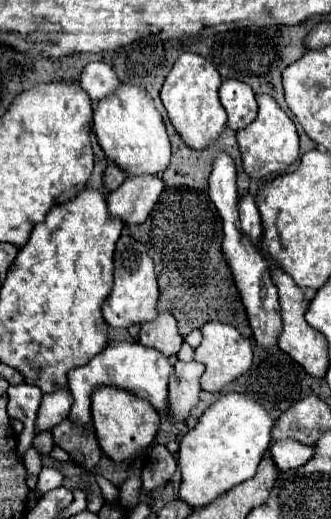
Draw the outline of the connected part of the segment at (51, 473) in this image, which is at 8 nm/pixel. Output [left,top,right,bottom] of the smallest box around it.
[38,466,62,492]

